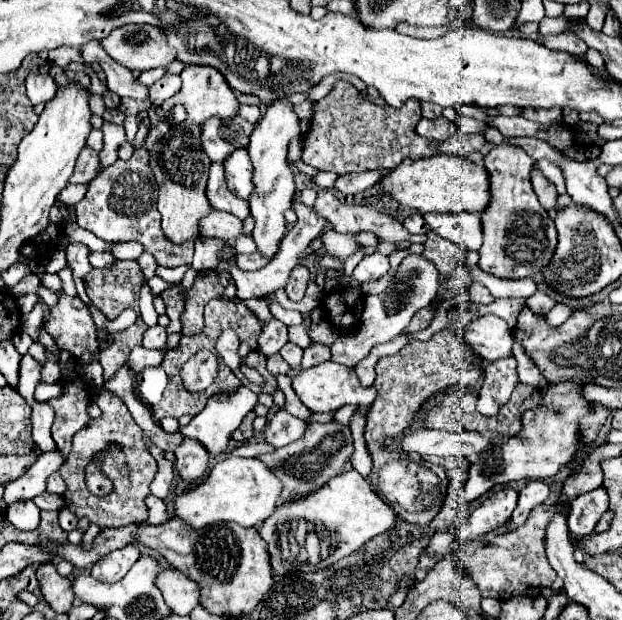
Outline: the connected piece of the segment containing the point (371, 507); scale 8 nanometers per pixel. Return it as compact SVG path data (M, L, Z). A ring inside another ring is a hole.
M351 469L329 479L321 489L309 495L277 505L273 515L265 519L265 523L261 523L257 531L267 543L269 563L275 575L285 575L289 571L313 573L351 555L375 535L395 527L395 521L397 515L393 513L393 509L385 501L381 501L377 493L373 493L365 477ZM299 521L305 521L303 541L295 539Z

